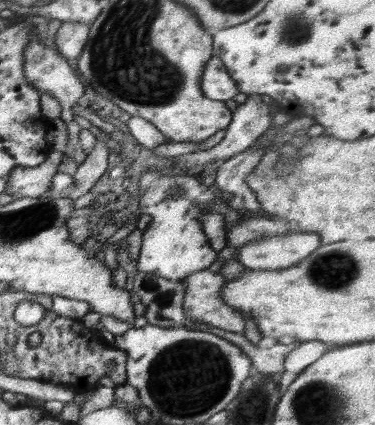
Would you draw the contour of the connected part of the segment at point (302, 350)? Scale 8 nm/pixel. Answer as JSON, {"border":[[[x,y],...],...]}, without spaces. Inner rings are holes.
{"border":[[[305,341],[301,343],[295,351],[290,351],[285,357],[284,370],[279,376],[278,387],[283,394],[291,385],[291,382],[297,378],[311,363],[314,363],[331,349],[331,345],[323,341]]]}

